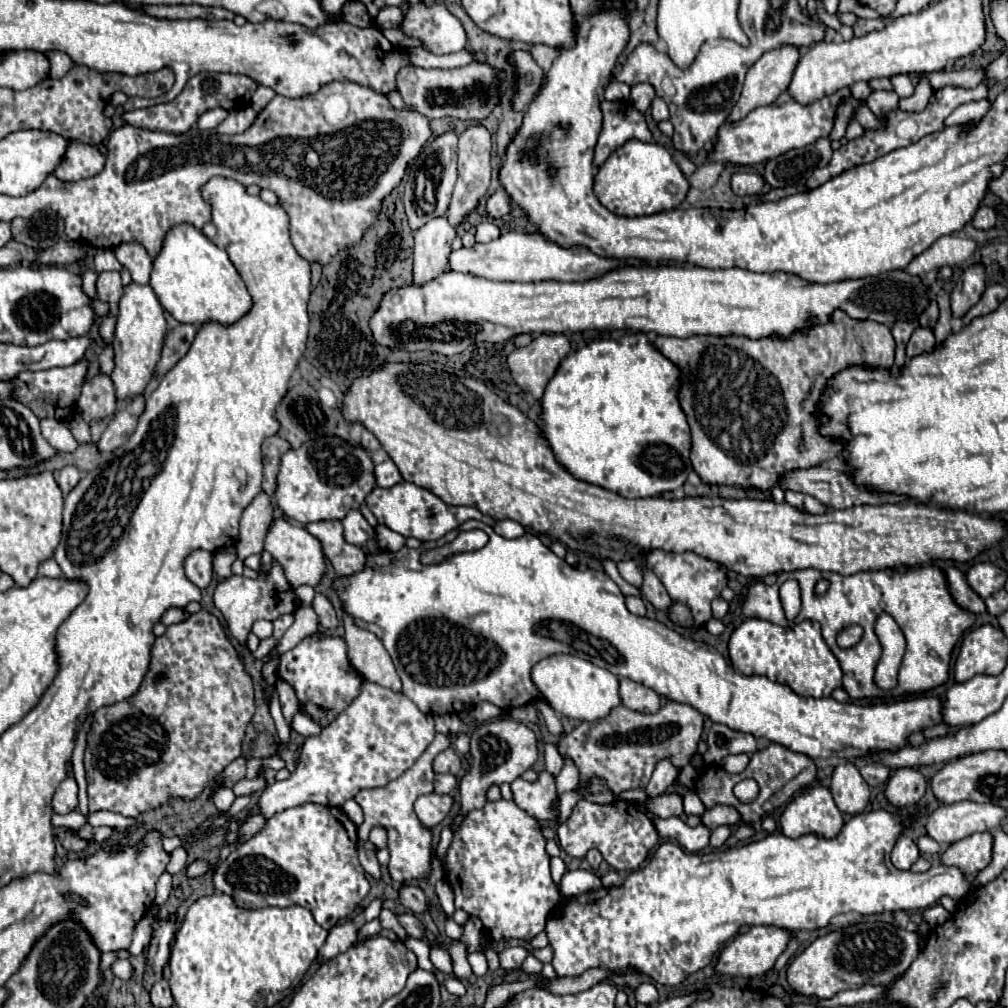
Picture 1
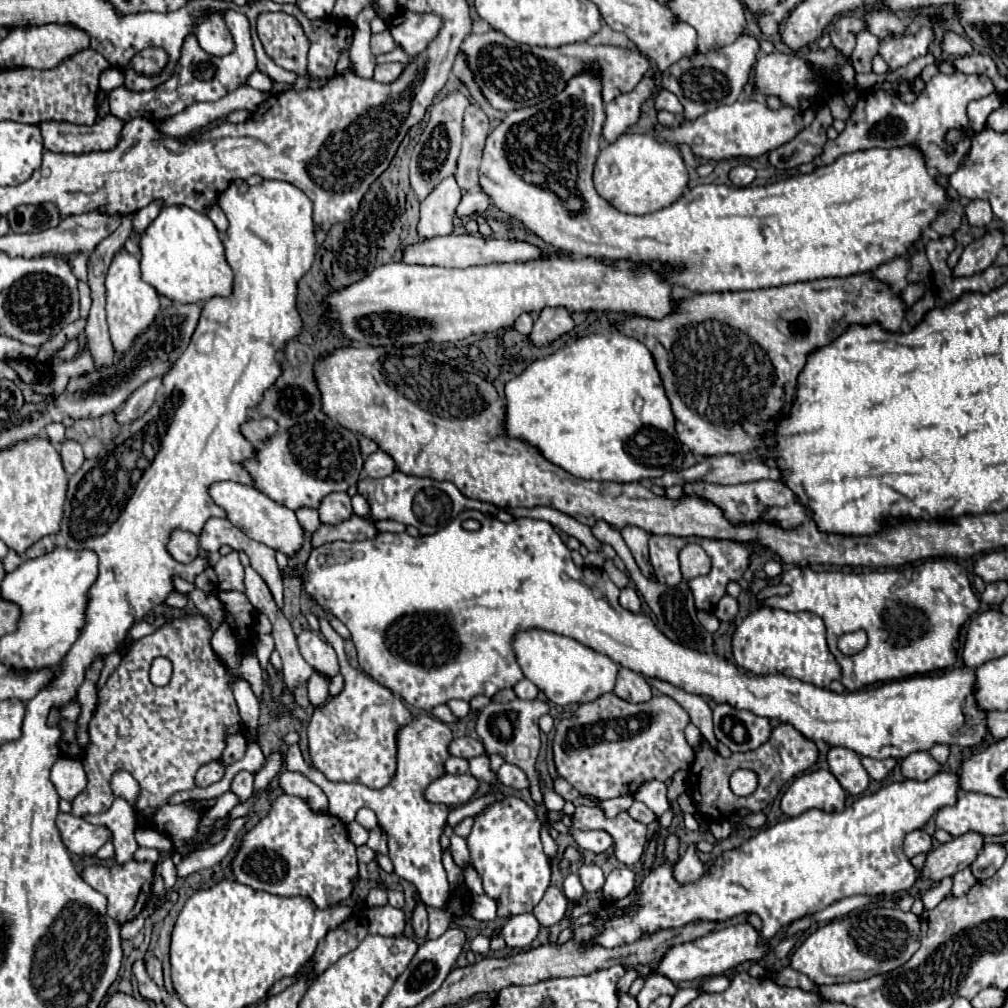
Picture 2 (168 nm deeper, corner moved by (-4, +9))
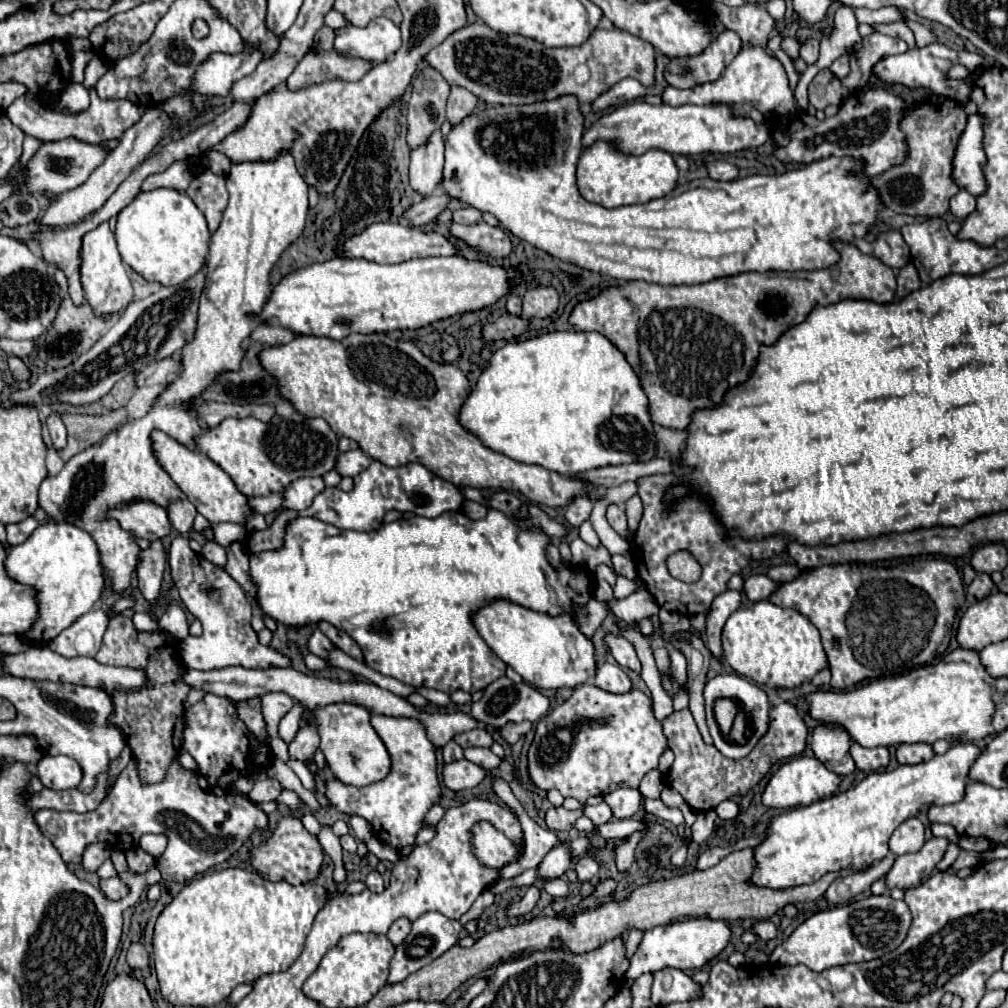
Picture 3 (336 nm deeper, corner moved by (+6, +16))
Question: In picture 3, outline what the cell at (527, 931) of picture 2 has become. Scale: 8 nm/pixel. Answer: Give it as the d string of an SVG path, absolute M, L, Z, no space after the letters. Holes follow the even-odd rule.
M529 886L527 888L527 894L517 904L509 904L507 906L509 916L525 916L525 914L529 914L533 910L533 906L537 904L539 894L541 894L541 890L537 886Z

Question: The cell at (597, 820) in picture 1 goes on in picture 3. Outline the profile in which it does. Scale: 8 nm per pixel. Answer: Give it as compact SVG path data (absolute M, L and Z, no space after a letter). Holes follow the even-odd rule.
M601 802L601 804L597 804L597 806L585 804L585 806L583 806L583 814L585 814L587 818L591 818L595 826L601 826L603 822L609 822L611 816L613 816L611 808L609 808L605 802Z

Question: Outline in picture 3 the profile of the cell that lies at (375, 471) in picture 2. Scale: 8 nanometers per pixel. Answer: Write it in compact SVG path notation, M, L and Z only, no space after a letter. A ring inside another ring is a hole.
M349 450L349 452L343 452L339 454L339 460L335 464L335 470L341 474L341 476L357 476L359 472L363 472L367 466L369 466L371 458L367 458L361 450Z

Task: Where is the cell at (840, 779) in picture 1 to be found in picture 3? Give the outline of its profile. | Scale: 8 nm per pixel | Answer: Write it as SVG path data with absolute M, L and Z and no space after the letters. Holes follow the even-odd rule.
M817 724L811 734L811 748L815 756L835 774L845 776L855 770L855 762L849 754L851 736L837 724Z

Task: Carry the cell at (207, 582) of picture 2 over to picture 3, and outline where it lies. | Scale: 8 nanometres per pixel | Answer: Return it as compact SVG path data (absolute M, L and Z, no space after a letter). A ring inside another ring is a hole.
M175 602L161 616L159 630L173 636L173 638L177 638L177 640L183 640L183 638L189 636L189 624L185 620L185 612Z

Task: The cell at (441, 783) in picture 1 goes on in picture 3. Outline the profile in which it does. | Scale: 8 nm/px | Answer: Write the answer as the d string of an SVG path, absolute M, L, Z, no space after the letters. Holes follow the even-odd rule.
M449 740L447 746L443 748L443 758L445 762L455 762L463 758L463 748L459 748L459 744L455 744L455 740Z

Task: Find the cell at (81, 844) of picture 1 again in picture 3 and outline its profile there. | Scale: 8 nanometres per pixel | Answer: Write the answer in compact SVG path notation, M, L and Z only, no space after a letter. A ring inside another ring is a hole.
M135 758L127 764L127 768L119 774L113 788L105 796L105 800L99 804L97 810L77 814L77 812L57 812L57 810L37 810L33 814L39 830L43 836L51 840L51 844L59 850L61 858L67 864L79 864L85 848L95 842L105 844L117 844L119 850L131 850L139 846L141 834L165 834L168 838L167 848L157 859L156 866L161 872L161 878L165 882L187 882L197 874L203 874L205 870L225 862L229 856L233 856L243 844L249 842L251 834L255 830L267 832L269 830L269 816L253 804L247 796L237 796L231 790L221 790L211 786L203 774L187 770L179 764L179 760L173 760L167 768L167 776L159 784L143 784L139 778L139 770L135 764Z

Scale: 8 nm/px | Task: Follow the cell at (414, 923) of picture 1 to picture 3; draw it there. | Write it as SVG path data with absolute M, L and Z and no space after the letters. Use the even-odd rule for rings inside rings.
M377 870L369 872L369 876L365 878L365 884L367 884L367 888L371 892L381 892L383 890L383 878L381 878L381 874Z

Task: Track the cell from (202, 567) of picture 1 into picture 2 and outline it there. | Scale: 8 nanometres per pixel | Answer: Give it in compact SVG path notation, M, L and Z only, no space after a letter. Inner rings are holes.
M173 531L167 549L173 555L173 559L177 559L179 563L191 563L199 555L197 537L185 531Z

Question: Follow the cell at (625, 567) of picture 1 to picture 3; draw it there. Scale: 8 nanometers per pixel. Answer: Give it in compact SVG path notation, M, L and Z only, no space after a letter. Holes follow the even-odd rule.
M585 520L585 522L579 526L579 536L581 536L587 544L591 544L591 546L599 546L597 534L595 534L593 530L587 530L587 528L591 528L591 522L589 522L589 520Z

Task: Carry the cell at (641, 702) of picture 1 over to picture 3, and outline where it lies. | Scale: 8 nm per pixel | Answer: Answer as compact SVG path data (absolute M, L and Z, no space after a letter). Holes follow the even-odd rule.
M603 662L597 668L593 684L597 688L601 688L605 692L613 692L613 694L625 694L631 690L629 676L621 670L619 664L611 664L611 662Z

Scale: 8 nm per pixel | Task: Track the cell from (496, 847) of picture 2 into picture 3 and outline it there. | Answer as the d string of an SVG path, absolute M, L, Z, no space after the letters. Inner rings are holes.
M479 822L473 828L473 848L477 858L491 868L503 868L509 862L517 860L517 848L497 832L489 822Z

